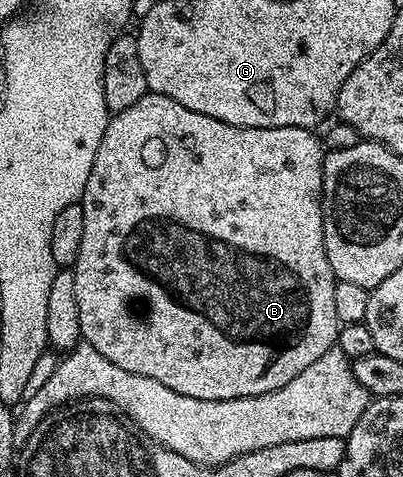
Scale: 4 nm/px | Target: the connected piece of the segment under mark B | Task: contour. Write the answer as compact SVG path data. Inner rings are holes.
M148 93L143 100L131 104L131 108L123 108L123 112L112 115L103 132L103 140L99 144L99 152L95 152L95 164L91 164L91 176L87 176L87 188L81 194L80 205L83 210L83 234L79 244L78 258L72 264L73 275L75 276L75 305L79 308L79 328L81 337L95 352L107 356L115 368L124 368L126 372L135 372L135 376L151 376L151 380L159 380L159 384L167 384L171 392L179 392L183 396L195 396L195 400L235 400L236 398L250 398L260 394L270 394L283 384L291 384L303 368L315 364L323 352L334 349L337 344L337 332L339 323L335 316L335 284L337 279L333 277L333 269L327 260L325 251L325 237L323 236L323 212L321 211L321 193L323 192L323 168L325 167L326 151L323 149L323 142L317 138L312 129L304 130L298 126L276 126L275 128L247 128L227 124L223 120L215 120L203 112L195 112L179 100L171 100L171 96Z

